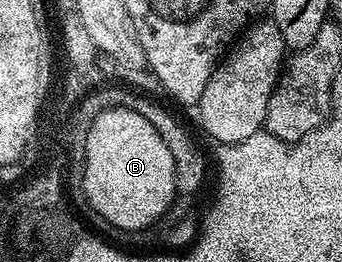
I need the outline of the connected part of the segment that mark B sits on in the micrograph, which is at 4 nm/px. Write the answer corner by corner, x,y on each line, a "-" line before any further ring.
123,106
106,109
96,116
88,132
86,167
80,175
80,182
91,208
99,214
102,222
133,232
150,230
159,219
165,218
168,209
175,205
178,193
176,164
172,152
168,152
168,144
164,144
160,132
156,132
140,112
132,112

